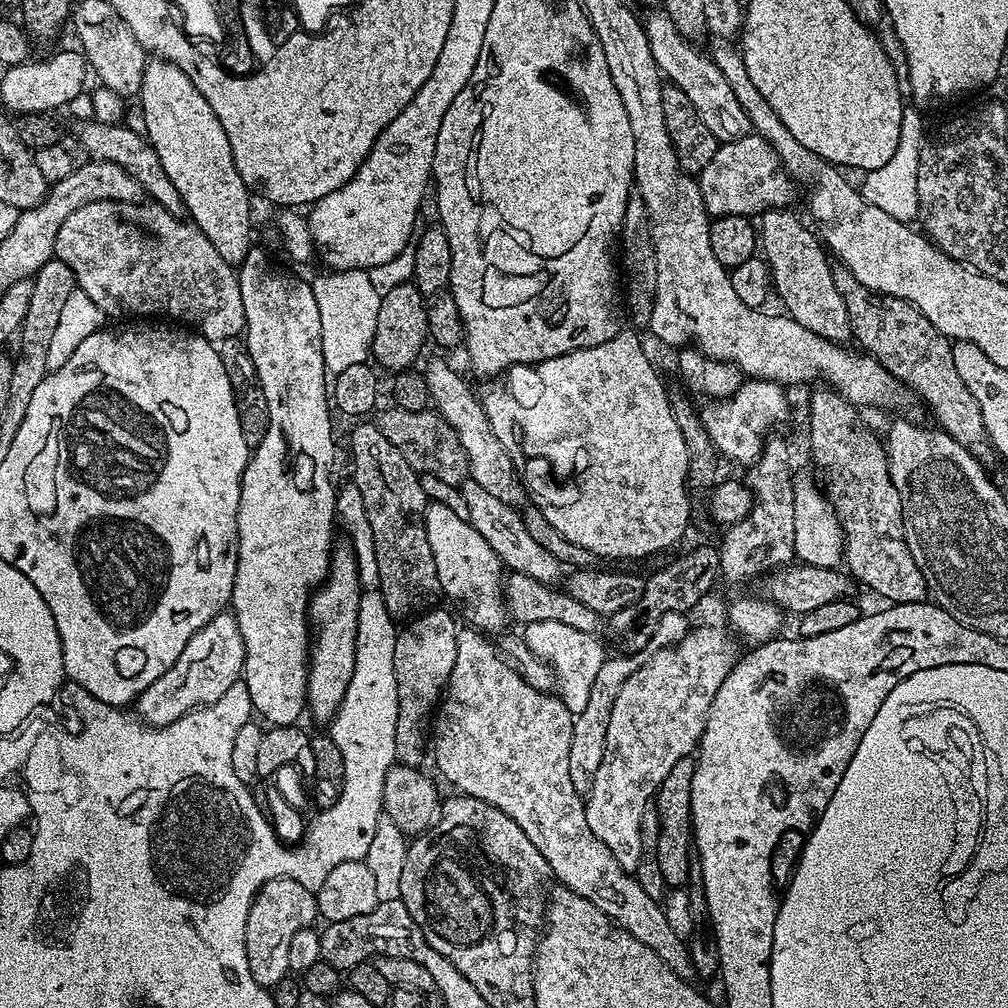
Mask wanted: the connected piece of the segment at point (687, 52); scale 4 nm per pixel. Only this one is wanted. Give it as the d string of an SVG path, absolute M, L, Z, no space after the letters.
M663 10L652 12L643 21L644 29L650 42L650 54L654 54L654 62L660 68L661 73L666 77L667 83L678 86L686 98L698 110L698 118L702 118L703 124L710 129L710 134L720 144L729 144L738 138L749 135L752 132L752 123L742 110L742 102L738 102L734 95L730 82L726 82L726 74L718 70L718 66L712 61L711 55L696 52L697 48L691 41L685 40L682 34L670 22L668 13Z

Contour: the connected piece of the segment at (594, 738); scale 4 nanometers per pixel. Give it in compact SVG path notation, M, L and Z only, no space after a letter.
M644 650L623 655L624 656L609 655L607 659L605 659L602 670L598 670L598 678L594 678L594 687L590 690L590 698L586 702L586 710L582 710L582 714L575 716L572 721L572 737L570 738L570 782L574 782L574 790L581 794L588 793L592 785L592 776L598 772L598 766L602 766L602 754L606 746L606 726L610 722L610 710L614 706L614 698L618 694L622 682L626 682L626 678L630 678L630 674L634 674L649 658L649 653Z

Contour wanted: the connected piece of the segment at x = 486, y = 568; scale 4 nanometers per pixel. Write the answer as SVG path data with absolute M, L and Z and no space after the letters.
M429 503L425 510L426 535L438 570L438 580L443 595L460 607L459 615L468 619L471 627L484 634L496 632L510 624L508 607L505 604L502 583L506 572L498 554L486 542L478 530L463 515L460 516L448 504Z

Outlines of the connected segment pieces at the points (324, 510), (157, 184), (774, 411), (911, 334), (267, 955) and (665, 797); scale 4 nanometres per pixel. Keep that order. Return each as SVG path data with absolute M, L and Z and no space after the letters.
M254 246L246 254L243 264L239 265L238 275L242 290L242 306L244 307L244 322L246 325L246 343L248 357L256 371L258 382L266 394L266 402L270 410L270 422L266 430L266 438L249 455L248 465L242 474L242 486L238 498L238 518L236 519L236 577L232 587L230 611L236 617L238 630L242 634L244 643L244 675L242 677L246 690L250 690L250 702L255 715L261 721L269 720L272 726L292 726L297 723L300 715L305 715L308 702L308 662L310 659L310 621L308 619L308 602L314 589L323 584L328 575L328 561L332 559L332 523L337 523L336 496L337 485L332 485L332 459L336 456L336 440L332 437L332 414L330 407L330 380L326 375L323 360L322 323L319 322L318 303L314 298L314 290L307 279L299 280L288 272L279 272L272 265L272 260L260 249Z
M97 120L89 121L83 126L78 136L78 140L89 159L114 162L116 165L121 166L143 186L145 193L155 203L162 205L167 210L168 214L179 220L185 220L189 217L188 207L182 202L181 195L178 194L178 190L175 189L169 175L163 169L157 151L154 150L143 133L134 131L126 124L108 124Z
M748 378L741 383L739 390L734 395L728 396L724 400L711 400L705 403L705 408L699 409L702 426L705 427L706 433L713 440L714 447L725 461L728 459L733 460L736 464L750 466L758 459L760 452L764 449L766 437L773 431L772 426L775 423L782 423L788 416L788 400L784 397L784 392L785 389L775 380Z
M833 263L832 273L834 286L838 286L838 294L842 294L846 302L846 314L850 314L850 326L855 343L869 356L875 356L876 361L886 366L894 374L896 380L906 385L915 395L917 392L924 399L925 406L932 411L932 416L936 419L933 421L946 434L950 434L954 442L966 446L974 453L983 453L984 444L986 448L989 443L988 431L982 422L982 410L978 402L974 402L966 382L962 382L958 370L954 367L953 341L943 336L934 326L930 326L930 318L926 318L926 314L922 314L910 302L893 296L880 296L866 286L862 286L862 282L858 282L858 278L854 278L854 274L844 264Z
M278 878L262 885L246 918L246 962L250 962L254 982L271 990L289 975L290 940L298 930L313 927L315 920L318 920L318 913L313 889L290 878Z
M683 756L674 762L670 774L660 783L656 791L654 803L660 819L660 833L658 834L657 864L659 879L668 883L669 889L682 888L687 885L690 870L690 856L694 853L692 838L692 807L690 806L690 790L694 782L696 761L692 756Z

